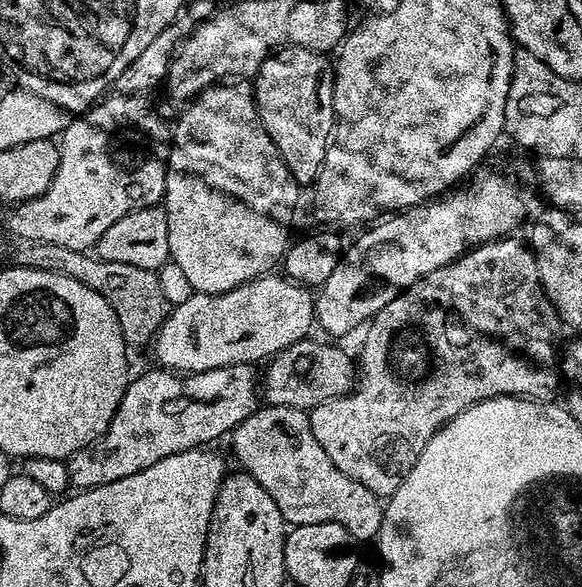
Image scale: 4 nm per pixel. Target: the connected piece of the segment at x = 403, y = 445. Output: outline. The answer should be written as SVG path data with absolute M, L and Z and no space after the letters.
M512 240L487 241L484 245L467 250L457 261L450 262L446 267L438 267L438 271L430 271L430 275L418 279L409 289L402 291L394 299L390 299L390 303L386 303L386 307L376 312L376 316L366 326L368 334L365 335L364 346L360 349L360 355L358 354L358 380L355 383L355 390L344 397L322 402L320 406L315 406L308 413L314 439L318 439L318 443L322 443L323 449L326 450L326 455L334 459L334 467L350 475L350 479L370 487L370 491L374 491L377 497L387 499L394 491L398 491L398 487L404 482L406 475L412 470L432 436L472 405L495 397L523 397L525 395L534 401L552 401L555 393L559 391L560 377L562 381L562 365L558 360L556 340L560 337L562 322L542 287L535 253L525 242L523 245L520 241Z

